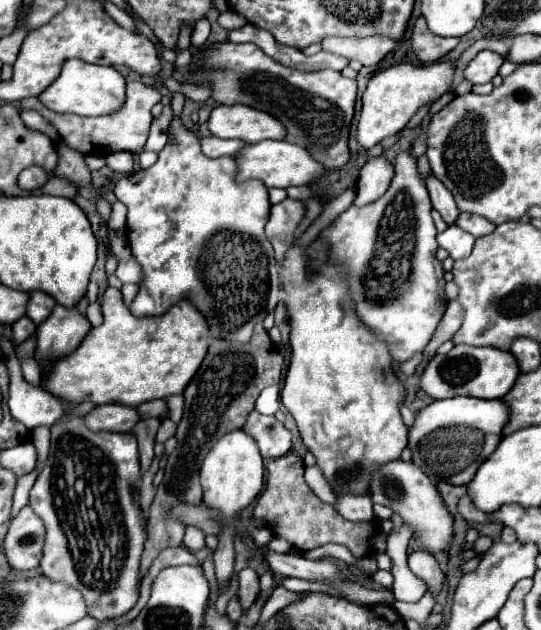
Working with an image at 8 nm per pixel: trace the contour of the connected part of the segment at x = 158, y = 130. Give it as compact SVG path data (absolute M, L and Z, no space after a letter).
M164 107L162 117L152 121L152 129L150 129L150 137L148 137L146 145L140 151L136 151L134 155L140 155L142 151L156 151L156 153L160 153L164 149L164 145L166 145L166 129L168 129L170 121L172 121L172 109Z

